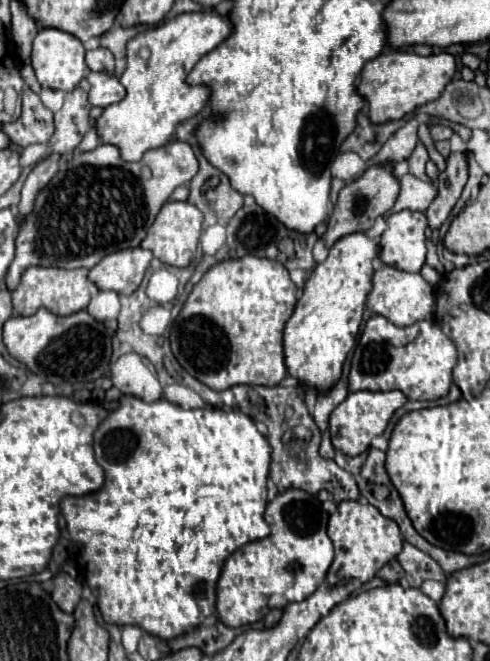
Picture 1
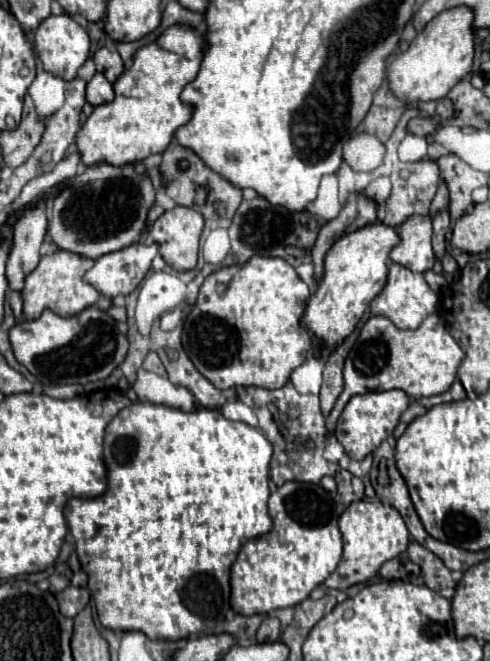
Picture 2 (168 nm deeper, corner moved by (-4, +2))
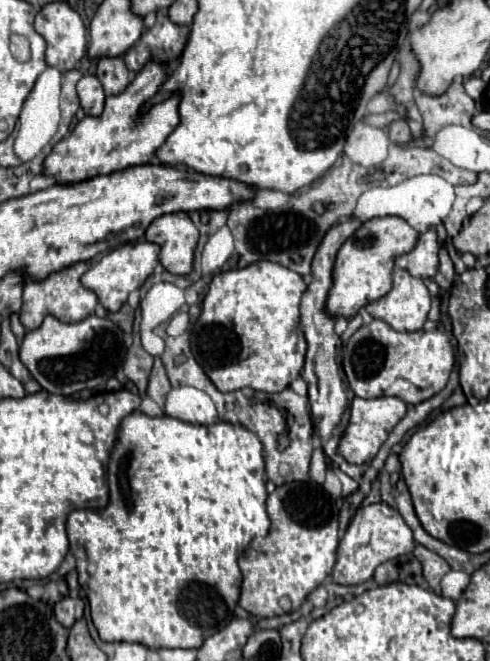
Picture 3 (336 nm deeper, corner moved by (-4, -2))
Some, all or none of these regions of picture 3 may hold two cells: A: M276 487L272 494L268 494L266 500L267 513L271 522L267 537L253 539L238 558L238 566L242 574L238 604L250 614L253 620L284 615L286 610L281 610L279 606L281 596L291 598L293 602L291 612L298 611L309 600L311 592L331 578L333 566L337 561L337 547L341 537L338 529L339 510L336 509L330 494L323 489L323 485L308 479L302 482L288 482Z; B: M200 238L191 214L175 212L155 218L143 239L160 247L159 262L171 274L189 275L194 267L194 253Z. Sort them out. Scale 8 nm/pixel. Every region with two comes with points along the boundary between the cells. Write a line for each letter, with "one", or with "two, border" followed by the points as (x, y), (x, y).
A: one
B: one

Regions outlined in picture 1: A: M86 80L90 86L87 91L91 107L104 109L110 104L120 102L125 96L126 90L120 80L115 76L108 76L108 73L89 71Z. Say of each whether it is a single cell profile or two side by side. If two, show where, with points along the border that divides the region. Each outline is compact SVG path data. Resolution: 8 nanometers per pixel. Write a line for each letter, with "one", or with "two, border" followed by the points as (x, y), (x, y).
A: one

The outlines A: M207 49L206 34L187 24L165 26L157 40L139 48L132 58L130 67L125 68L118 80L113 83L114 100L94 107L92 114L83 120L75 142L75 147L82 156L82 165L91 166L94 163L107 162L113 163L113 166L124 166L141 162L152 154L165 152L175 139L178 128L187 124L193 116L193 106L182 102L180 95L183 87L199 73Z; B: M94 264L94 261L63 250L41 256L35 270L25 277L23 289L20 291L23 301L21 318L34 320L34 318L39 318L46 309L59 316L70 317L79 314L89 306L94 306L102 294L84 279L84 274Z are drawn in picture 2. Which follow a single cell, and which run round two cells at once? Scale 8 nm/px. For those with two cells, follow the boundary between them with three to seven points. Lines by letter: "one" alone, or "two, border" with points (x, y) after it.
A: one
B: one

